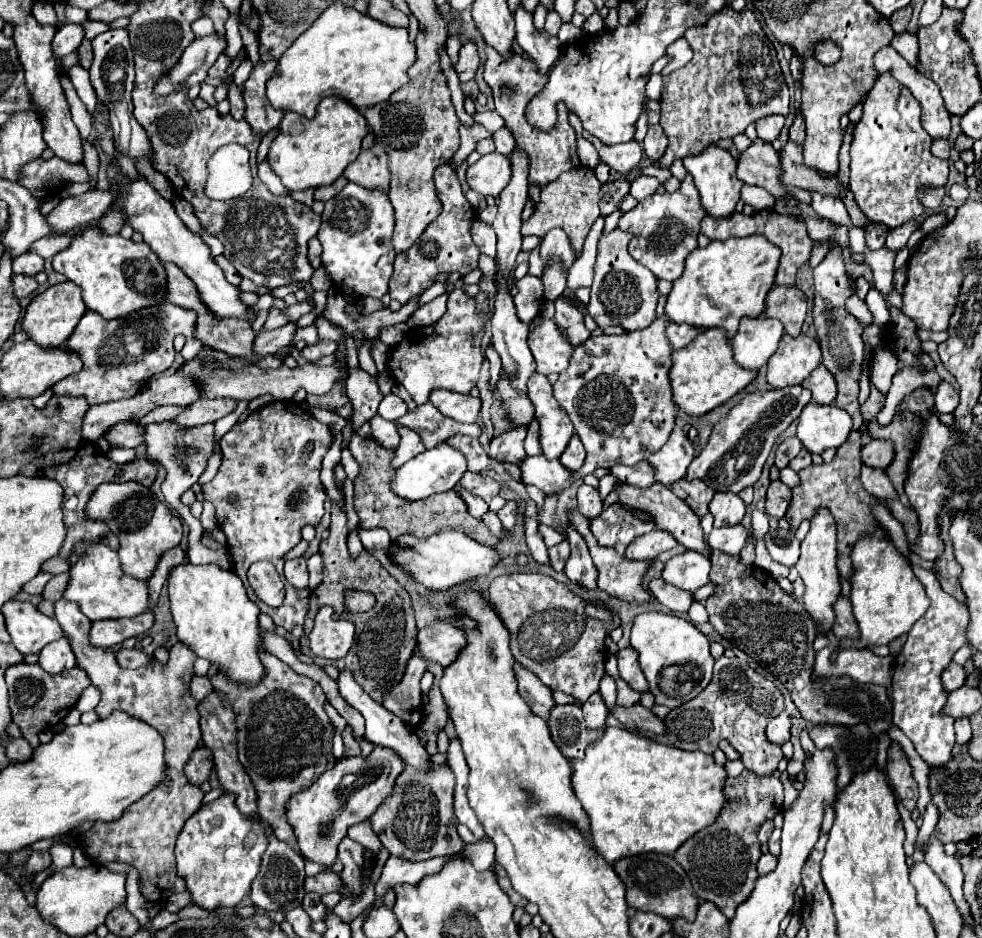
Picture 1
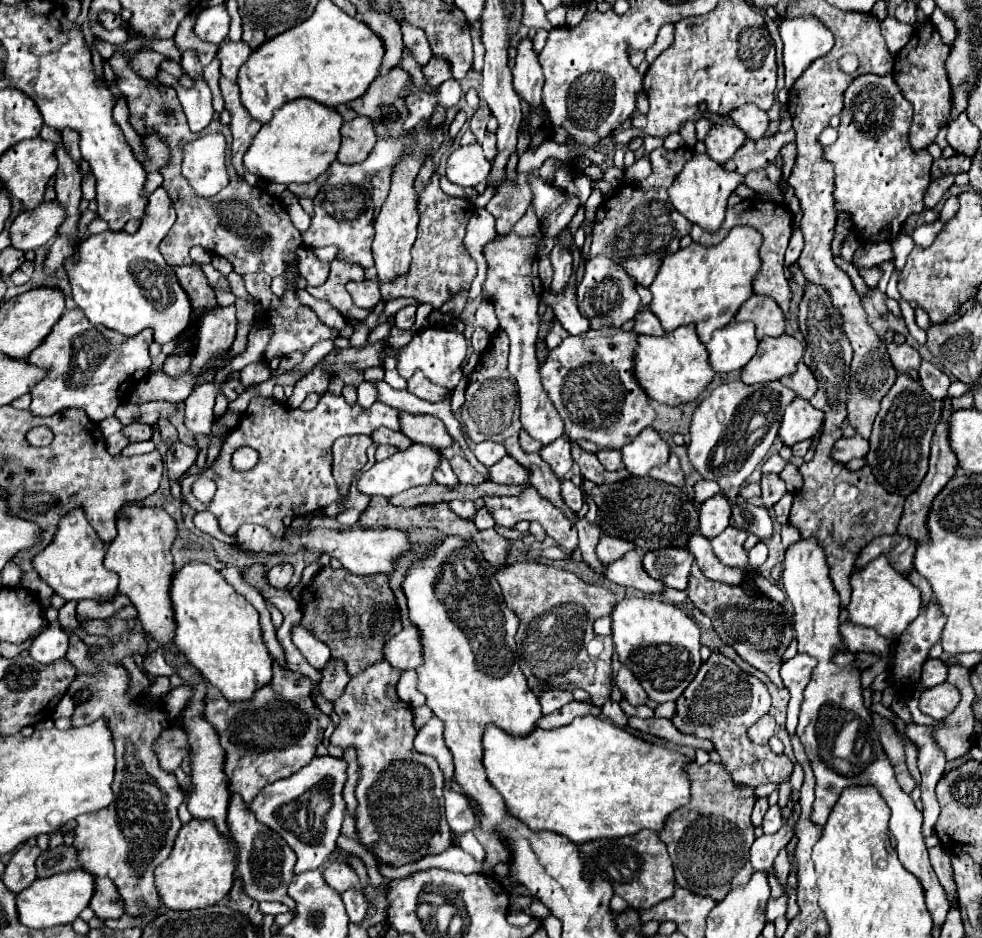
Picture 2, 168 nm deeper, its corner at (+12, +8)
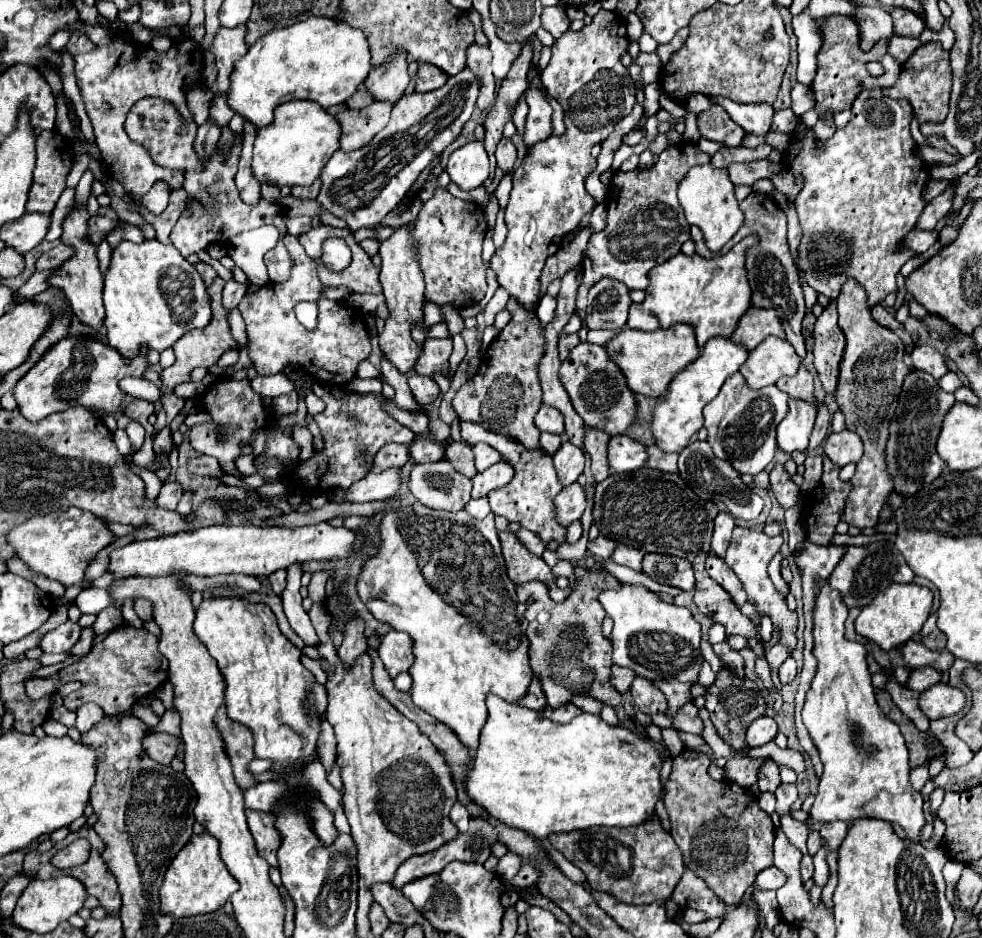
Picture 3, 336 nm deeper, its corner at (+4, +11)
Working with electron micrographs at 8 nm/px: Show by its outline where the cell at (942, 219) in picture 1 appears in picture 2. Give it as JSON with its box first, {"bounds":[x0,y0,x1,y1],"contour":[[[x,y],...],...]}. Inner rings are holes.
{"bounds":[939,196,959,222],"contour":[[[951,196],[945,201],[943,208],[939,213],[939,220],[942,220],[943,222],[951,220],[957,214],[958,209],[959,209],[958,197]]]}

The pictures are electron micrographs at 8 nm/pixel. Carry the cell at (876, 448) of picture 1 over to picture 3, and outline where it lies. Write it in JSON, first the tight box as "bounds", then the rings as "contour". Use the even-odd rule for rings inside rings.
{"bounds":[824,431,864,467],"contour":[[[854,431],[830,433],[828,441],[824,441],[826,457],[838,467],[844,467],[848,463],[858,463],[862,457],[862,447],[864,443]]]}

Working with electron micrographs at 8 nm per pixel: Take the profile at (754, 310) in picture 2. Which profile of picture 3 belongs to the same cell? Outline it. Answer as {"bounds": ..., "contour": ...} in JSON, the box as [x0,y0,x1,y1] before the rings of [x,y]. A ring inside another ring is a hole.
{"bounds":[732,307,786,349],"contour":[[[750,307],[738,321],[736,331],[732,333],[732,341],[744,343],[748,349],[756,349],[768,335],[776,335],[780,339],[786,337],[776,309]]]}

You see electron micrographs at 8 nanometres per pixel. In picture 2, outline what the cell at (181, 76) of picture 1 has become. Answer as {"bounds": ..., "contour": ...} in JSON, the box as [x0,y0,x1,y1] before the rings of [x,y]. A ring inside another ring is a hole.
{"bounds":[196,4,230,44],"contour":[[[226,4],[220,6],[210,6],[198,14],[196,20],[196,34],[202,40],[220,44],[226,40],[228,30],[230,30],[230,14],[226,10]]]}

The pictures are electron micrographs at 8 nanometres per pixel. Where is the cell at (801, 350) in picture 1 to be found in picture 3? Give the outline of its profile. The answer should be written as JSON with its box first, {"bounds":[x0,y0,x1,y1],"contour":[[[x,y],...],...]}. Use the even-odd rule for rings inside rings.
{"bounds":[740,337,800,389],"contour":[[[766,337],[766,341],[750,351],[750,357],[740,367],[740,373],[752,389],[762,389],[784,375],[796,375],[798,367],[800,357],[786,339]]]}

